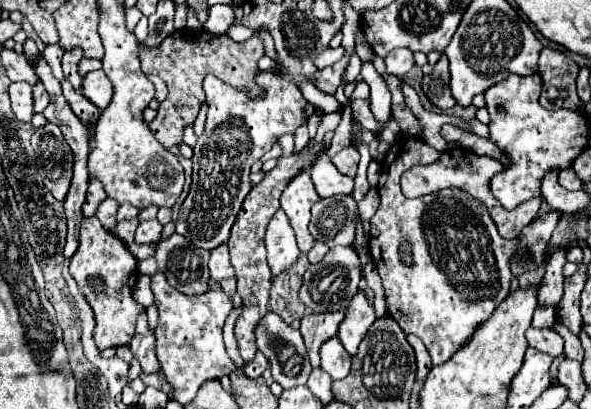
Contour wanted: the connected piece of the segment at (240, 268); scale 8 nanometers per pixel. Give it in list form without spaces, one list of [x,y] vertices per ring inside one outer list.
[[[324,143],[316,145],[314,151],[308,157],[300,157],[298,153],[292,153],[288,157],[280,157],[278,165],[266,173],[266,177],[252,187],[252,191],[248,193],[248,197],[244,199],[244,205],[232,225],[232,233],[230,233],[230,261],[236,269],[236,279],[238,279],[238,295],[242,297],[242,315],[236,321],[234,333],[238,339],[238,349],[240,355],[246,363],[250,363],[256,355],[256,343],[254,343],[254,329],[260,321],[260,317],[264,317],[264,313],[268,311],[268,295],[270,295],[270,283],[272,283],[272,273],[268,269],[266,263],[266,245],[264,245],[264,233],[266,233],[266,225],[272,219],[272,215],[278,211],[278,199],[280,193],[284,191],[284,185],[288,185],[288,177],[292,177],[292,173],[296,173],[296,169],[306,169],[308,165],[312,165],[312,159],[316,159],[316,153],[320,153],[324,149]]]

